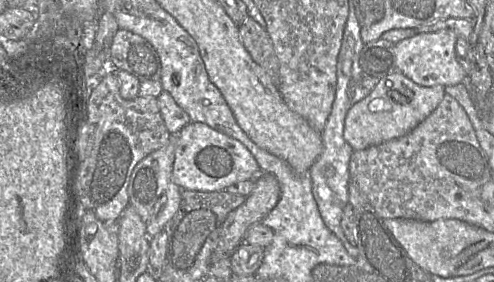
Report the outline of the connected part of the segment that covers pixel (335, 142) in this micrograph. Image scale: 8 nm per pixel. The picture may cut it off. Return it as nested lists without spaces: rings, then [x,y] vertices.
[[[346,59],[343,62],[343,69],[336,69],[337,83],[335,98],[331,112],[322,132],[323,149],[319,157],[309,169],[312,182],[312,193],[317,203],[321,218],[327,228],[341,241],[347,253],[354,259],[358,256],[358,249],[352,245],[344,236],[341,228],[342,211],[348,203],[349,161],[353,153],[352,147],[344,139],[345,118],[352,105],[352,92],[349,88],[347,74],[350,73],[352,61]]]

